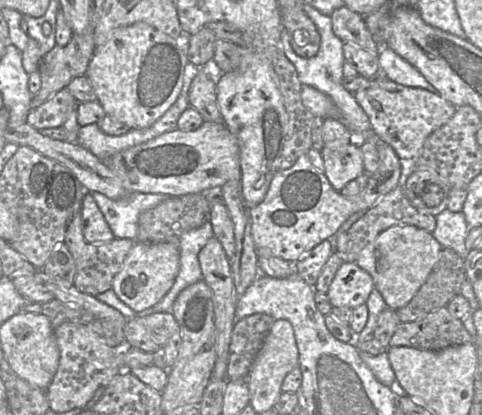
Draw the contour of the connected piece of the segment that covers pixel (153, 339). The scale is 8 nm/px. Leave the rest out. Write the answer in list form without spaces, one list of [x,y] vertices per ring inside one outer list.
[[[171,312],[131,318],[124,328],[125,344],[145,352],[156,352],[165,345],[179,326]]]

